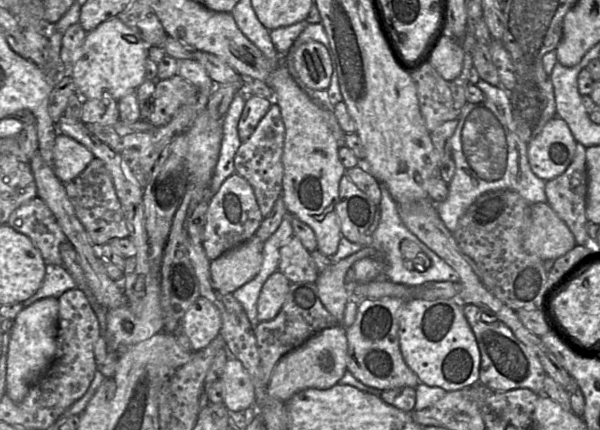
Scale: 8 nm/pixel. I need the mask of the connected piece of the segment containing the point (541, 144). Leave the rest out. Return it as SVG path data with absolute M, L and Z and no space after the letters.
M558 116L527 143L527 156L533 173L544 181L561 175L570 165L577 141L567 123Z

